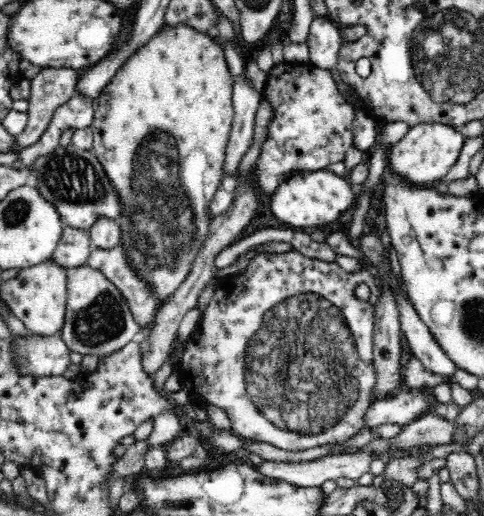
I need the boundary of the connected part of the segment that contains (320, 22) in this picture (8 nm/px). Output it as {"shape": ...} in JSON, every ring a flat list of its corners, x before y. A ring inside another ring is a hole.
{"shape":[[317,16,311,23,306,43,309,62,315,68,331,71,336,66,343,42,339,30,331,21]]}

